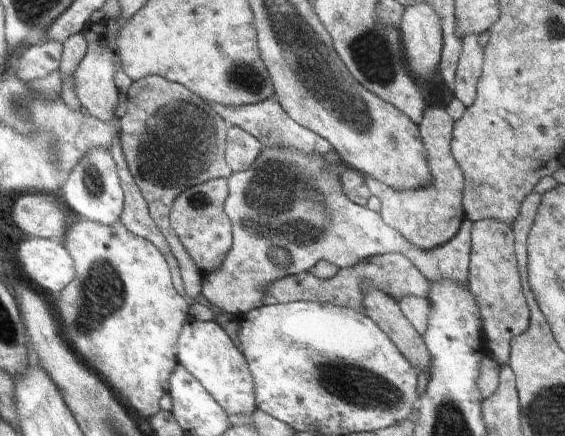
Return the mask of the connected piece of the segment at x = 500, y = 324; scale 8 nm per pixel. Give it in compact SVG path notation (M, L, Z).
M483 219L473 223L470 237L472 247L467 286L479 307L488 356L501 366L507 365L511 339L523 334L530 323L530 310L520 281L514 249L514 230L501 221Z

